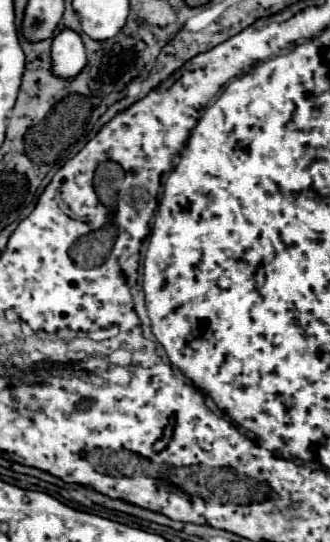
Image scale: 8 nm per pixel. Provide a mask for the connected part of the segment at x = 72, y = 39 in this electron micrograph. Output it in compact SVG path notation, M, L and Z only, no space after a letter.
M63 29L53 37L53 73L59 77L75 77L87 63L83 41L73 29Z

